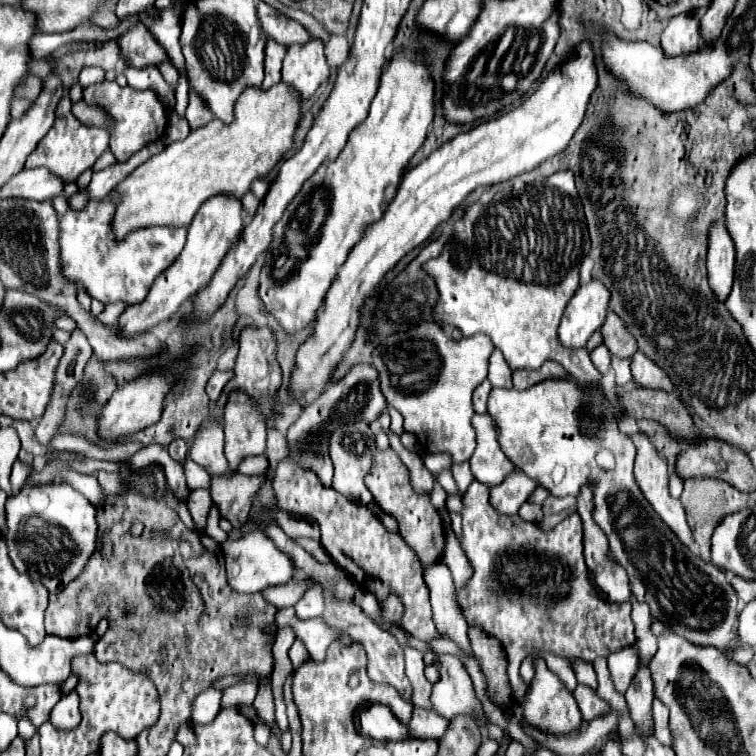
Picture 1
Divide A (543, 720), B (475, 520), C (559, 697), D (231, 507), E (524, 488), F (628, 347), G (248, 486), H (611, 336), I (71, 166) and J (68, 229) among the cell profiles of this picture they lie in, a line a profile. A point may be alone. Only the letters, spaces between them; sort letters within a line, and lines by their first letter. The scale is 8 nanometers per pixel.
A C
B
D G
E
F H
I
J

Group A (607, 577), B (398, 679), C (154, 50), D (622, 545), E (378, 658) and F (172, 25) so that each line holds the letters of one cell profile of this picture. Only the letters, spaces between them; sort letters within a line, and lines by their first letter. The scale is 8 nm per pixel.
A
B E
C
D
F

